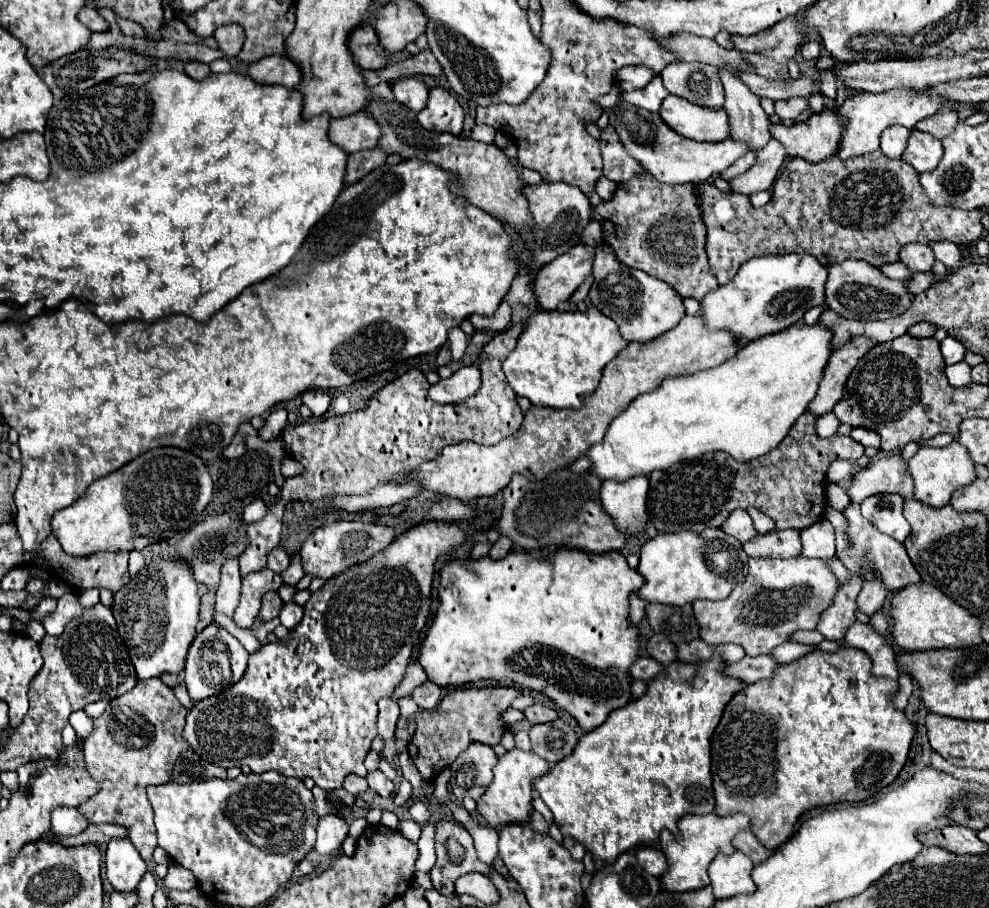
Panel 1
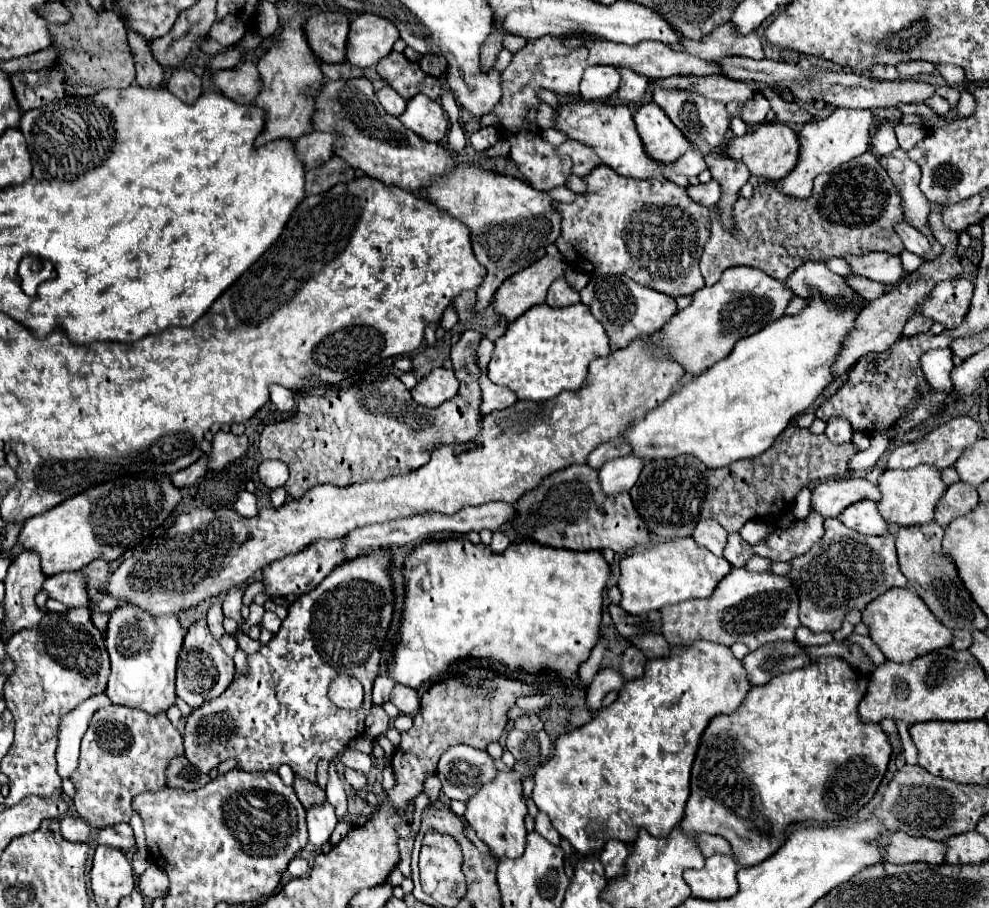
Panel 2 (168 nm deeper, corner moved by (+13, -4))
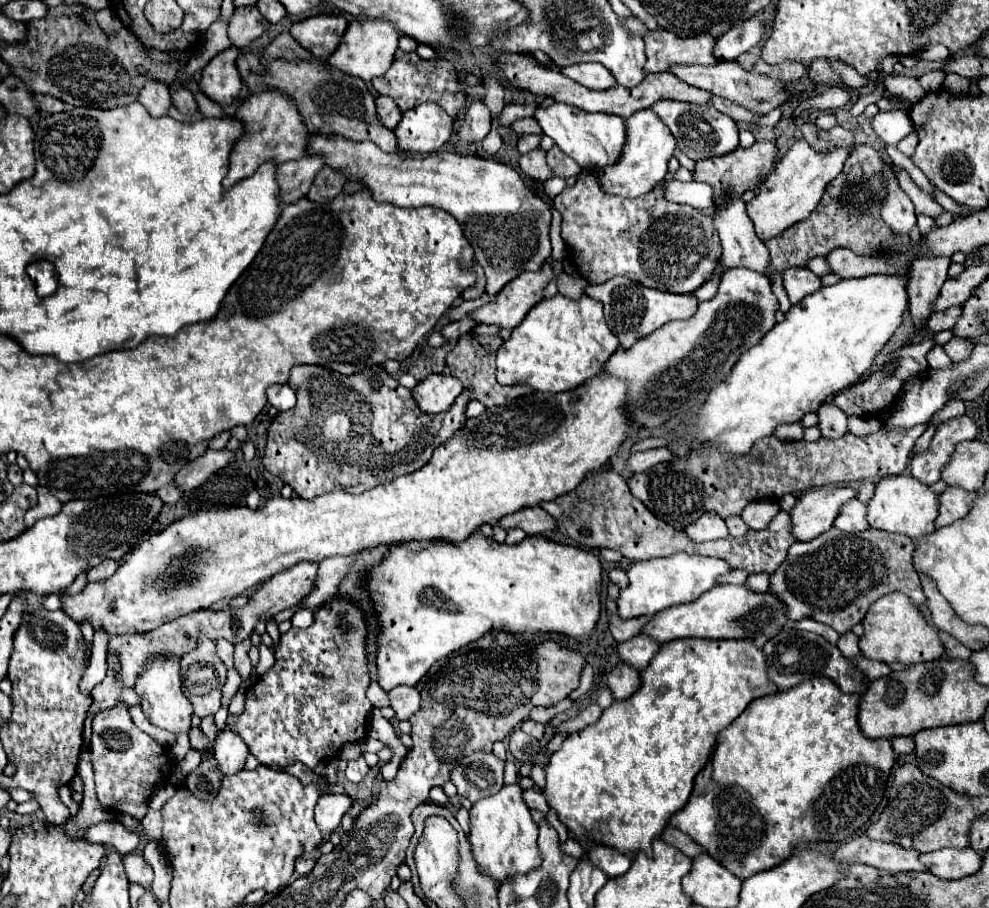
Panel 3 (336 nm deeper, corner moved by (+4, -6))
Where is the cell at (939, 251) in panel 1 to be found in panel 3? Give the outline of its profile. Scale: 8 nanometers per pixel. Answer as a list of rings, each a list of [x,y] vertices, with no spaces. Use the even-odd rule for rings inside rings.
[[[884,163],[884,179],[888,179],[888,195],[882,203],[882,219],[896,231],[898,235],[908,235],[910,229],[916,225],[916,211],[910,197],[900,189],[896,175],[892,173],[892,165]]]

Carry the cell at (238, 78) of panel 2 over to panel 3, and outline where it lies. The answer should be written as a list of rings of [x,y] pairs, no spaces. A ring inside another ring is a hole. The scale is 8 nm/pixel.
[[[232,45],[218,53],[204,69],[200,79],[200,89],[206,97],[220,105],[232,105],[242,89],[242,79],[234,65],[238,49]]]

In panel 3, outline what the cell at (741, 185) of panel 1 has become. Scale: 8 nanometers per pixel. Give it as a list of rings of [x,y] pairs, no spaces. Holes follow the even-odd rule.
[[[664,181],[664,195],[668,201],[692,205],[704,213],[714,213],[712,187],[706,183],[682,183],[682,181]]]

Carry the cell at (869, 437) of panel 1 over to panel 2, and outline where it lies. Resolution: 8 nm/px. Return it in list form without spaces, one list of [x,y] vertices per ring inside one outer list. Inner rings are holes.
[[[833,417],[827,421],[827,429],[825,435],[833,441],[833,443],[851,443],[853,441],[853,429],[851,423],[841,419],[841,417]]]

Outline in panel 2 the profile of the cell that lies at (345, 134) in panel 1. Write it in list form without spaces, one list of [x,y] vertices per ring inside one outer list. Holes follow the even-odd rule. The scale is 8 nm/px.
[[[311,131],[295,141],[295,149],[299,149],[299,157],[307,169],[319,167],[329,157],[333,157],[335,141],[339,139],[337,131]]]

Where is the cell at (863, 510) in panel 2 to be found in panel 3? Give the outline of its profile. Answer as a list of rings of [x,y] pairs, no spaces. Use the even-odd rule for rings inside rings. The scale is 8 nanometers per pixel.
[[[850,499],[848,503],[844,503],[844,507],[840,507],[840,515],[836,517],[834,527],[848,533],[868,529],[870,525],[866,521],[866,503],[860,503],[858,499]]]

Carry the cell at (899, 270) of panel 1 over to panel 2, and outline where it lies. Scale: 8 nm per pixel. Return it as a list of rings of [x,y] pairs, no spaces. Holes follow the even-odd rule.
[[[829,259],[827,261],[827,267],[833,271],[833,273],[839,273],[841,277],[851,277],[855,273],[851,273],[851,267],[847,265],[845,259]]]

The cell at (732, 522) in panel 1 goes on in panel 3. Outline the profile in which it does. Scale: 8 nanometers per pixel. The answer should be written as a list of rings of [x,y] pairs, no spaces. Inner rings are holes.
[[[704,513],[700,515],[700,519],[696,519],[696,523],[690,523],[686,529],[686,535],[696,541],[716,541],[720,537],[728,537],[728,529],[724,519],[720,519],[716,513]]]

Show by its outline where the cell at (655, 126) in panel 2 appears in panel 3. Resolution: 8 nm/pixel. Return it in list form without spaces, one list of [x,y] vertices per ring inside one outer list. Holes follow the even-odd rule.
[[[652,109],[636,111],[636,115],[626,119],[626,143],[624,151],[620,153],[620,159],[612,163],[612,167],[602,167],[596,171],[602,191],[608,195],[620,195],[620,197],[638,197],[648,193],[652,187],[660,185],[666,175],[666,163],[672,157],[676,149],[676,141],[668,127],[656,119],[656,113]]]

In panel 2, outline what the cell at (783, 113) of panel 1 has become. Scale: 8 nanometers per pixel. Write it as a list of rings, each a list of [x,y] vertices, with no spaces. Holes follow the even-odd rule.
[[[757,93],[751,101],[747,101],[747,103],[737,103],[737,101],[733,101],[733,103],[729,103],[727,105],[727,111],[729,111],[729,115],[741,115],[743,117],[743,121],[745,123],[753,123],[753,125],[759,125],[759,123],[763,123],[763,119],[765,119],[765,115],[769,113],[769,101],[761,95],[761,93]]]

